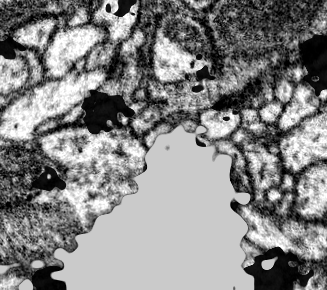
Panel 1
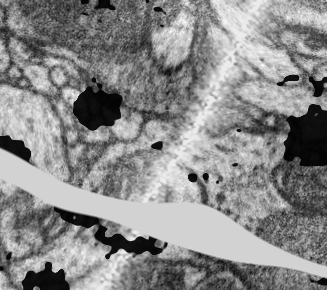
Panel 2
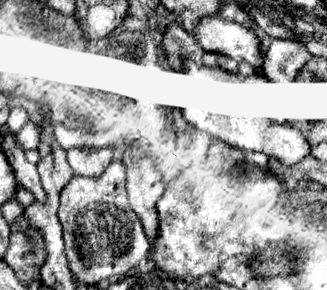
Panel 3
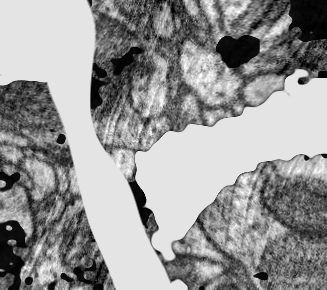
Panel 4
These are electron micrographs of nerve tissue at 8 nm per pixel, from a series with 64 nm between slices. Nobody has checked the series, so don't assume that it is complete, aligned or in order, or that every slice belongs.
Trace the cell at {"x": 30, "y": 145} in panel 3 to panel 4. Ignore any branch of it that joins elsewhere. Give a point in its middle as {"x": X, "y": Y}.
{"x": 42, "y": 174}

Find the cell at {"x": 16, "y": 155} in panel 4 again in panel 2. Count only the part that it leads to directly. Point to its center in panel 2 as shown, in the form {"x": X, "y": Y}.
{"x": 58, "y": 78}

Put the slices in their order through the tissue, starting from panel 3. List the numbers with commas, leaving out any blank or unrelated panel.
3, 1, 2, 4

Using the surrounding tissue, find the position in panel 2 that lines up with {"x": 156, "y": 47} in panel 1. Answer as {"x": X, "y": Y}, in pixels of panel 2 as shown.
{"x": 186, "y": 26}

